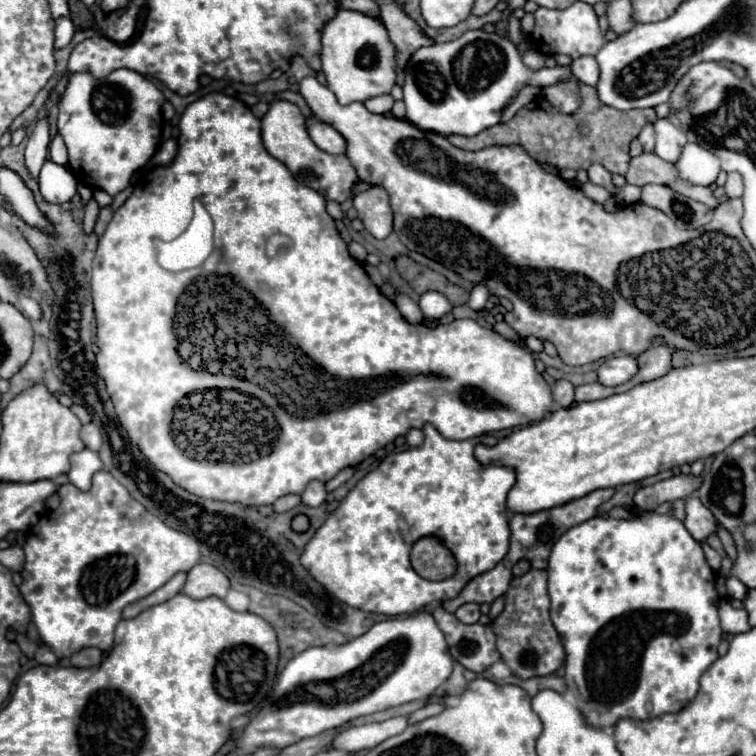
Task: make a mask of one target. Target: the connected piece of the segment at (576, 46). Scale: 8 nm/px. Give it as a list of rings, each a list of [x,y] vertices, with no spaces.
[[[574,1],[566,9],[538,7],[538,11],[534,13],[534,19],[536,19],[536,25],[532,31],[532,41],[546,55],[564,53],[564,55],[570,55],[572,59],[576,59],[582,55],[596,55],[602,49],[602,45],[606,43],[606,39],[600,31],[600,25],[598,25],[598,15],[594,13],[592,5],[588,5],[584,1]]]

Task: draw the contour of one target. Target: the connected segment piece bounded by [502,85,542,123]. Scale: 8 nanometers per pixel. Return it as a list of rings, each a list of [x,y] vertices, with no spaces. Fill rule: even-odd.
[[[532,85],[524,87],[524,89],[516,95],[516,99],[506,107],[506,111],[504,111],[504,115],[502,115],[502,123],[510,121],[510,119],[516,115],[516,111],[518,111],[520,107],[528,105],[528,103],[530,103],[534,97],[538,97],[540,93],[542,93],[542,89],[540,89],[540,87],[532,87]]]

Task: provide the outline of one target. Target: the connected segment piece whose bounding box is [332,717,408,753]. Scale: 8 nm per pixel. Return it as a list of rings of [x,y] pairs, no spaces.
[[[392,717],[380,723],[356,725],[338,733],[332,739],[332,749],[344,749],[346,753],[368,751],[380,745],[382,741],[386,741],[388,737],[402,733],[406,727],[408,727],[408,717]]]

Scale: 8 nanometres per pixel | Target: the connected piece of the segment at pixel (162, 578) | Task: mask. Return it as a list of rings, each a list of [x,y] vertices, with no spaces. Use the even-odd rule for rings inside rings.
[[[106,471],[94,475],[92,489],[88,491],[80,491],[72,483],[66,483],[58,489],[58,495],[60,507],[42,515],[30,529],[30,537],[24,545],[26,563],[22,569],[24,583],[20,585],[20,593],[32,609],[32,621],[42,643],[54,649],[58,657],[68,657],[82,647],[108,651],[114,643],[114,629],[122,619],[124,607],[148,597],[178,571],[190,571],[200,557],[198,541],[164,525],[158,517],[152,517],[144,505],[132,499],[128,489]]]

